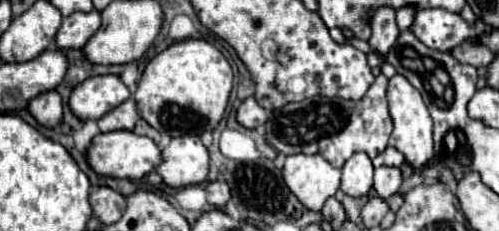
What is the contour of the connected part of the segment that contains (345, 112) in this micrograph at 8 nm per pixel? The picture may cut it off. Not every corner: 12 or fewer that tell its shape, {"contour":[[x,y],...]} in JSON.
{"contour":[[388,78],[364,100],[310,98],[266,122],[280,154],[332,166],[388,146]]}

